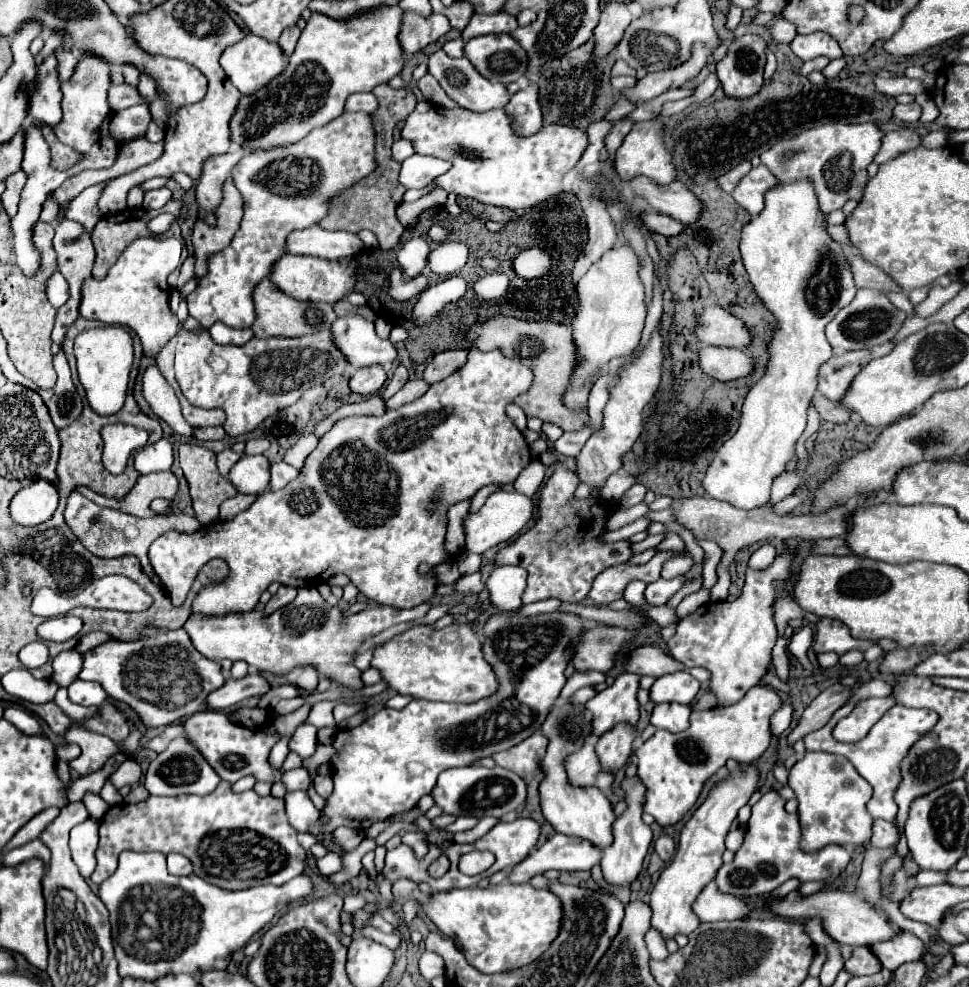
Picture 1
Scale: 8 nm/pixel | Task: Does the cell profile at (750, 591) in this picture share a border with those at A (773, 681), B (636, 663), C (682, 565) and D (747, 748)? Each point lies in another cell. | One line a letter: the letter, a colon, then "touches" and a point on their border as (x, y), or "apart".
A: touches (765, 674)
B: touches (677, 660)
C: apart
D: touches (738, 701)

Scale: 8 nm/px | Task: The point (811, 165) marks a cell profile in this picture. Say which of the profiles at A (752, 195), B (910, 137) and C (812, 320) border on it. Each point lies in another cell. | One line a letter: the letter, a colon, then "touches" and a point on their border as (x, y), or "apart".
A: touches (770, 170)
B: touches (879, 148)
C: touches (813, 187)

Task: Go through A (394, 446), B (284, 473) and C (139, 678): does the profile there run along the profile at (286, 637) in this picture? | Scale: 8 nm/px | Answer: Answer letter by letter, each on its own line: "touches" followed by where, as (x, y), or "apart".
A: touches (225, 614)
B: apart
C: touches (196, 648)

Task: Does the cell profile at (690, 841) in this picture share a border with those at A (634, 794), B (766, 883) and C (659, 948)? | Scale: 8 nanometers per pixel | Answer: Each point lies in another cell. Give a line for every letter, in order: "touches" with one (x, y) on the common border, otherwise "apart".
A: apart
B: touches (717, 870)
C: touches (658, 930)

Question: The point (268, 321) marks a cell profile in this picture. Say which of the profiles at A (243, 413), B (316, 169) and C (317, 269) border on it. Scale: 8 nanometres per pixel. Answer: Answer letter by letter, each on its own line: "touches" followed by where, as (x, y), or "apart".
A: touches (290, 337)
B: touches (253, 300)
C: touches (293, 296)

